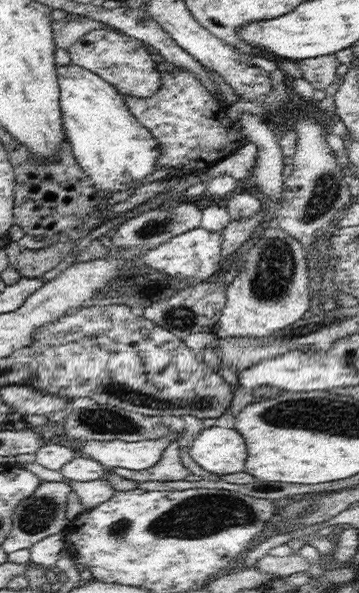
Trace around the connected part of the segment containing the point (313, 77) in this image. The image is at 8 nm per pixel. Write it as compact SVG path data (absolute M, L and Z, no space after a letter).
M335 54L322 55L319 58L309 58L297 61L302 71L302 78L306 79L314 89L324 90L334 82L337 73L335 69L340 61Z

